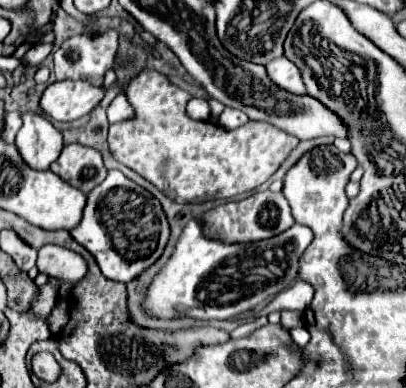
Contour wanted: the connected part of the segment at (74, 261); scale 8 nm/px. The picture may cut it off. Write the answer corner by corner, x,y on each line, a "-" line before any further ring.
47,244
39,248
36,266
39,272
63,280
63,288
59,290
63,298
69,298
69,286
73,286
87,270
85,260
79,254
57,244

